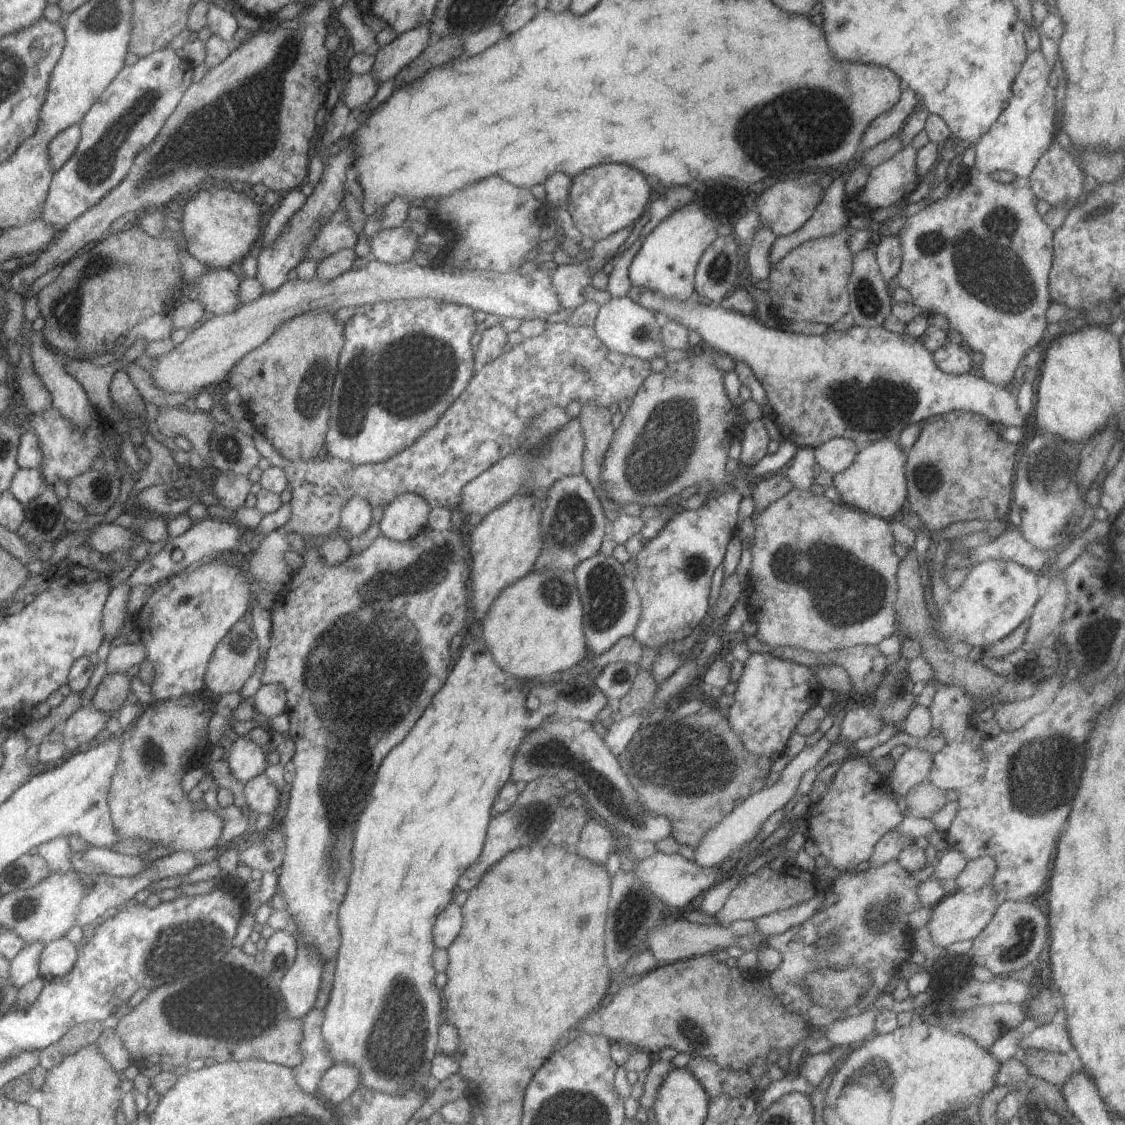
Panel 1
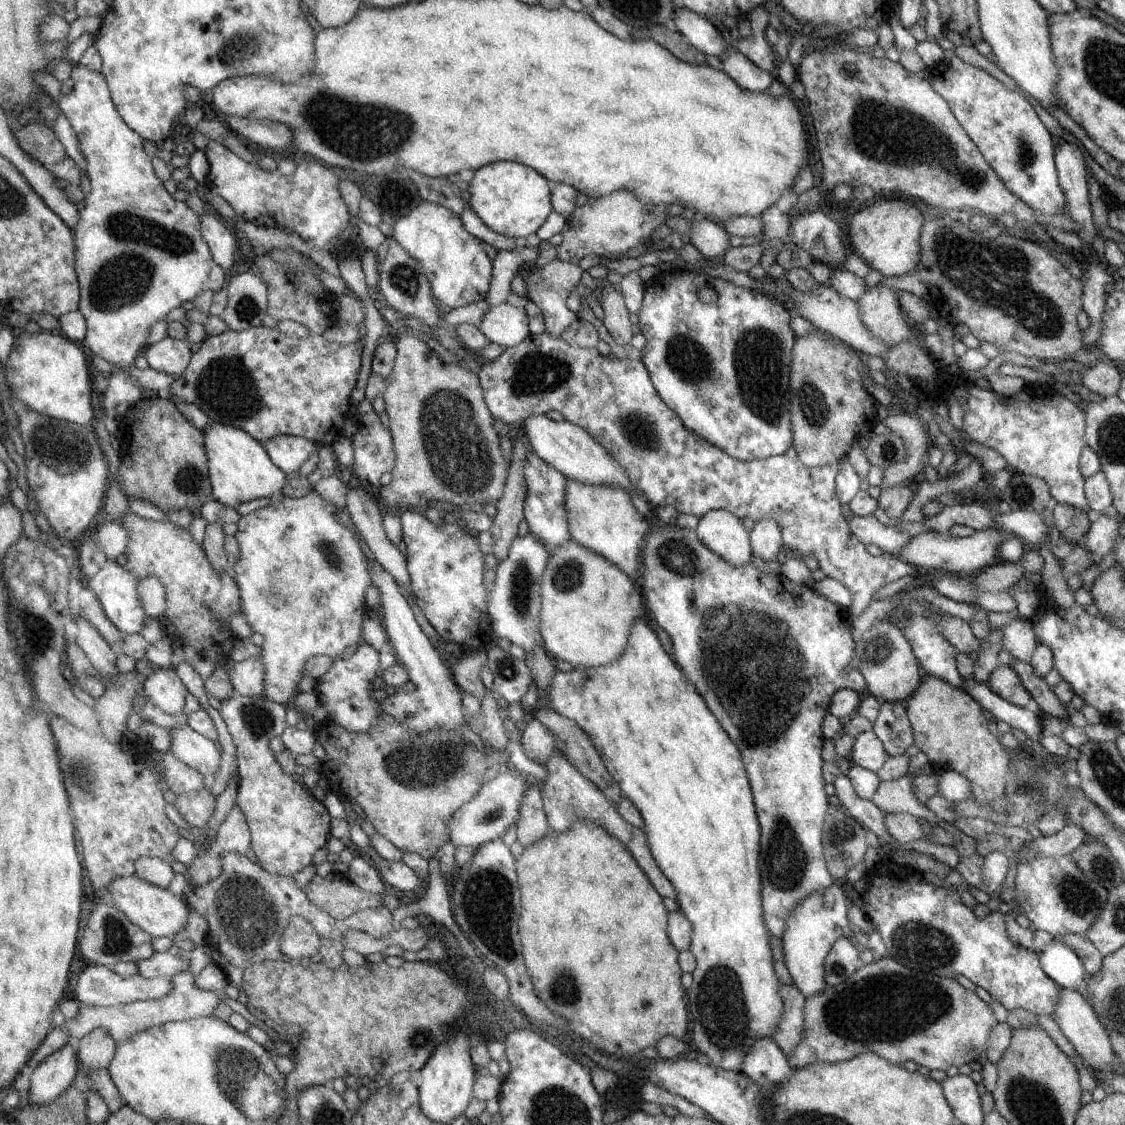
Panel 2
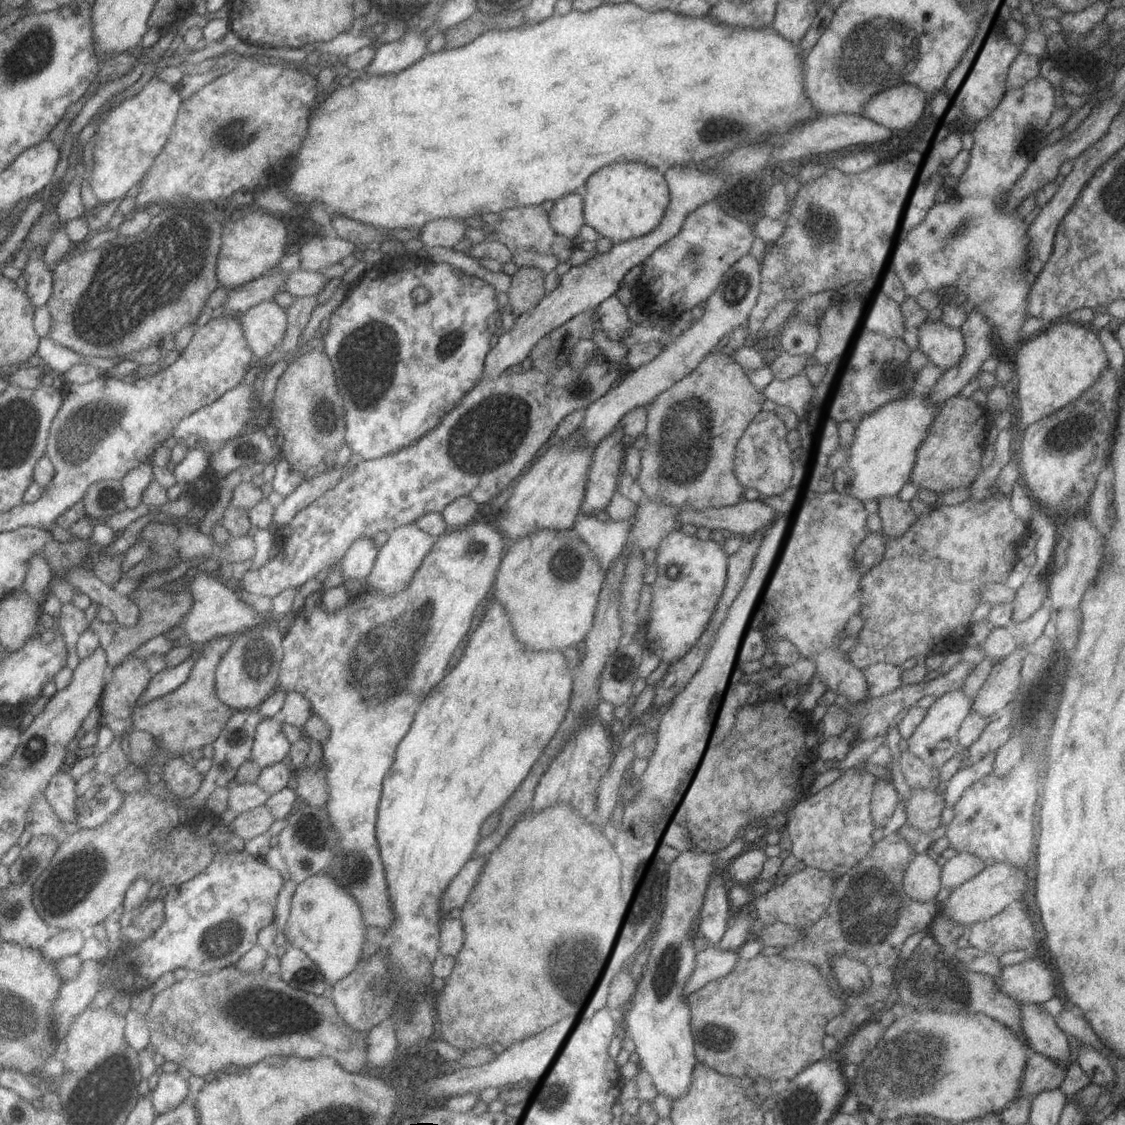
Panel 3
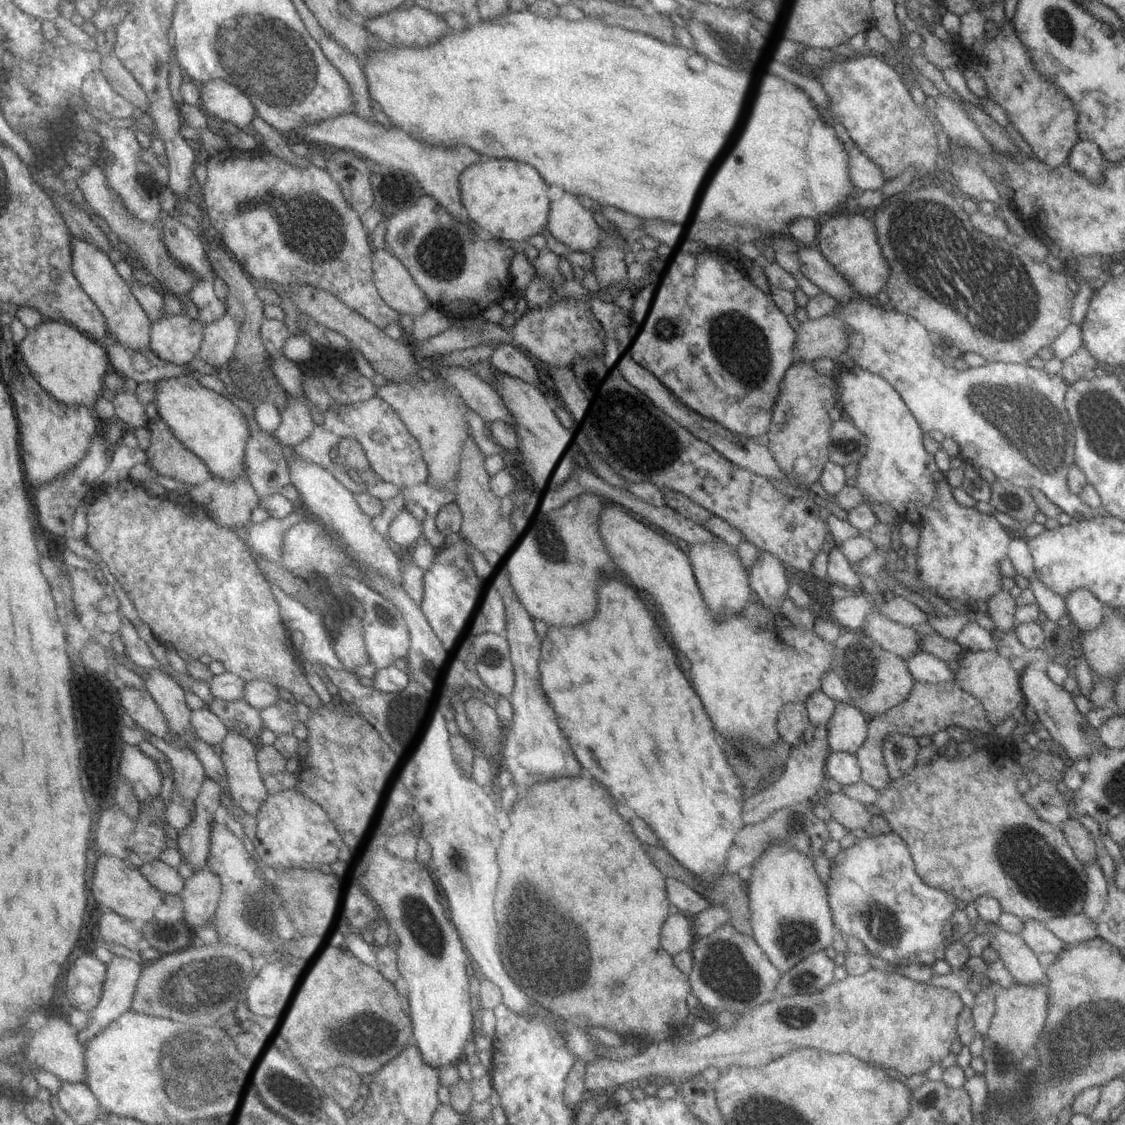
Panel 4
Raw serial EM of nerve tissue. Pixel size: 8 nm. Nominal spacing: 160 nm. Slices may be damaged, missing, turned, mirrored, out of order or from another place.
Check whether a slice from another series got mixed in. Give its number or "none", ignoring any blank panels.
none

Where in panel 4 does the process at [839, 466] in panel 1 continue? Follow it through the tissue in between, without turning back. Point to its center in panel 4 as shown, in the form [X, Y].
[296, 424]

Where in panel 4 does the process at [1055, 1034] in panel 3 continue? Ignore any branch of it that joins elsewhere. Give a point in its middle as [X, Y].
[120, 975]

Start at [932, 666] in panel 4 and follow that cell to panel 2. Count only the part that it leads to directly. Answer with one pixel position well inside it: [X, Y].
[1028, 719]

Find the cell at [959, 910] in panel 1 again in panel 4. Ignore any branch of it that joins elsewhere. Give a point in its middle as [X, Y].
[116, 886]

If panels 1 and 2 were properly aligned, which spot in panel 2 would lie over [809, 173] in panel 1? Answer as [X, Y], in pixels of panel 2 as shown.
[315, 173]

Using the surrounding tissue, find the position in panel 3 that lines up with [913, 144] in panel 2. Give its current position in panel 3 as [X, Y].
[213, 145]

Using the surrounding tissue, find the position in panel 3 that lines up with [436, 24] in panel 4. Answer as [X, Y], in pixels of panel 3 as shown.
[698, 26]

